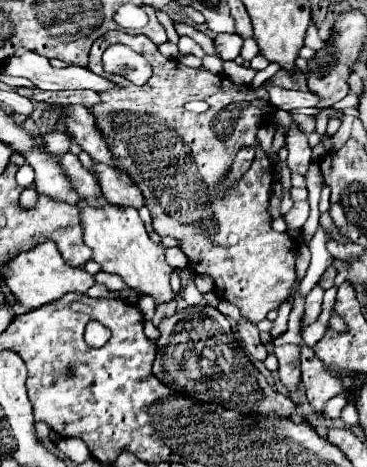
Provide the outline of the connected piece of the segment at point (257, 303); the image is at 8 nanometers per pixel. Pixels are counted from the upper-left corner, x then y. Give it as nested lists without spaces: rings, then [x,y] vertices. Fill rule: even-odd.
[[[122,30],[106,32],[94,42],[88,68],[118,86],[118,90],[100,94],[100,104],[92,108],[92,114],[110,150],[118,158],[116,168],[128,172],[132,180],[140,184],[152,214],[154,230],[160,236],[174,236],[180,242],[180,250],[188,256],[190,268],[196,274],[214,278],[216,296],[236,304],[250,322],[258,324],[264,320],[272,308],[280,306],[290,296],[290,288],[296,280],[296,242],[286,232],[278,234],[272,230],[272,218],[268,218],[266,210],[272,190],[272,164],[268,156],[264,156],[262,162],[254,162],[252,184],[248,186],[244,182],[232,188],[226,198],[214,192],[214,184],[230,168],[236,144],[238,148],[244,144],[258,146],[254,132],[258,130],[258,118],[270,112],[266,84],[280,84],[282,88],[306,92],[304,72],[298,68],[292,72],[284,68],[278,70],[262,86],[248,86],[252,100],[246,102],[246,84],[234,84],[224,74],[212,74],[204,66],[188,68],[174,58],[164,58],[148,36],[132,36]],[[116,42],[130,42],[130,48],[148,60],[152,76],[146,84],[134,86],[122,74],[104,70],[102,52]],[[190,100],[206,102],[208,110],[202,114],[188,114],[186,102]],[[212,126],[220,128],[220,136],[216,136]]]

